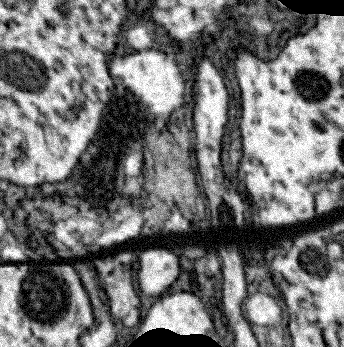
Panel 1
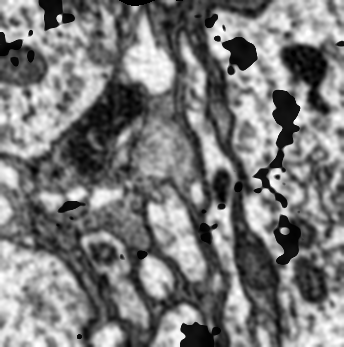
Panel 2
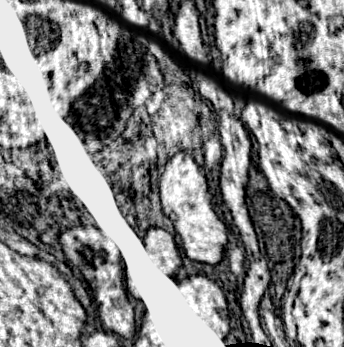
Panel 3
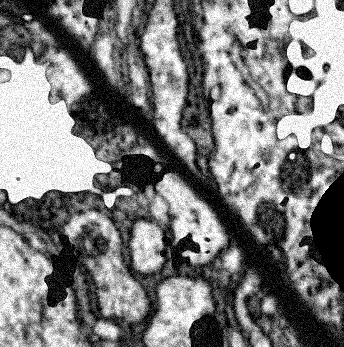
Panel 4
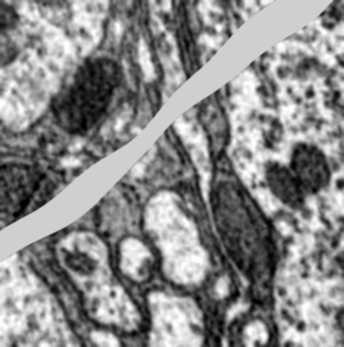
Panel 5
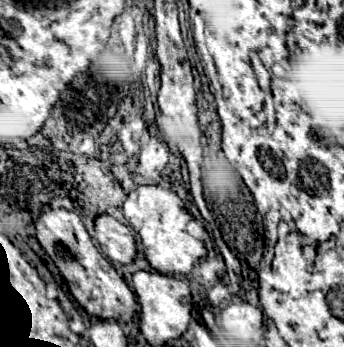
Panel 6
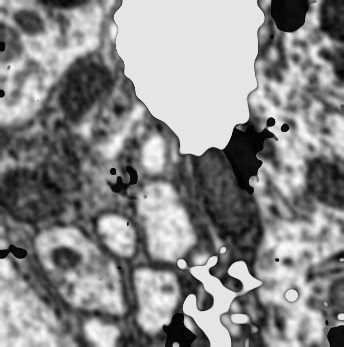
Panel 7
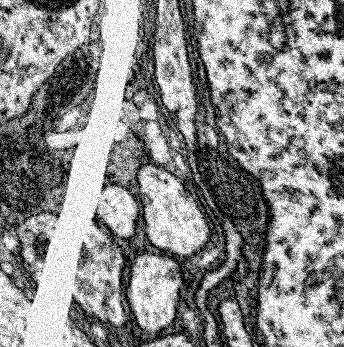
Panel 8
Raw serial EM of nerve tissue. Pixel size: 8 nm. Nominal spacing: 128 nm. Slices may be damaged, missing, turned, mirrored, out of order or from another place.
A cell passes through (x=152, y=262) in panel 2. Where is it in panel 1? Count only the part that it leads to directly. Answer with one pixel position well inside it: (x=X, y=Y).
(x=158, y=270)

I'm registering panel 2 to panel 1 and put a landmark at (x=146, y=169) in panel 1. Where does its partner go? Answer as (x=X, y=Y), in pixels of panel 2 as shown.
(x=142, y=148)

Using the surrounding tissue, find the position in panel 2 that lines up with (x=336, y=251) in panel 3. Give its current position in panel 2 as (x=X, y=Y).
(x=309, y=269)

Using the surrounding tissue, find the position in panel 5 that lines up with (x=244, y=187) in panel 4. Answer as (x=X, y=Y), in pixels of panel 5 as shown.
(x=263, y=174)

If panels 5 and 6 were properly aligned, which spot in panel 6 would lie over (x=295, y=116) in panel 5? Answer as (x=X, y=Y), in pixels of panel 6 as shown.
(x=293, y=117)

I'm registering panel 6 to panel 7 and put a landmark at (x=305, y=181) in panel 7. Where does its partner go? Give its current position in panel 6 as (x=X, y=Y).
(x=300, y=179)

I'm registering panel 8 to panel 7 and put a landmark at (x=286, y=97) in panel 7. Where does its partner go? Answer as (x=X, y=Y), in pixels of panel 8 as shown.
(x=307, y=99)

